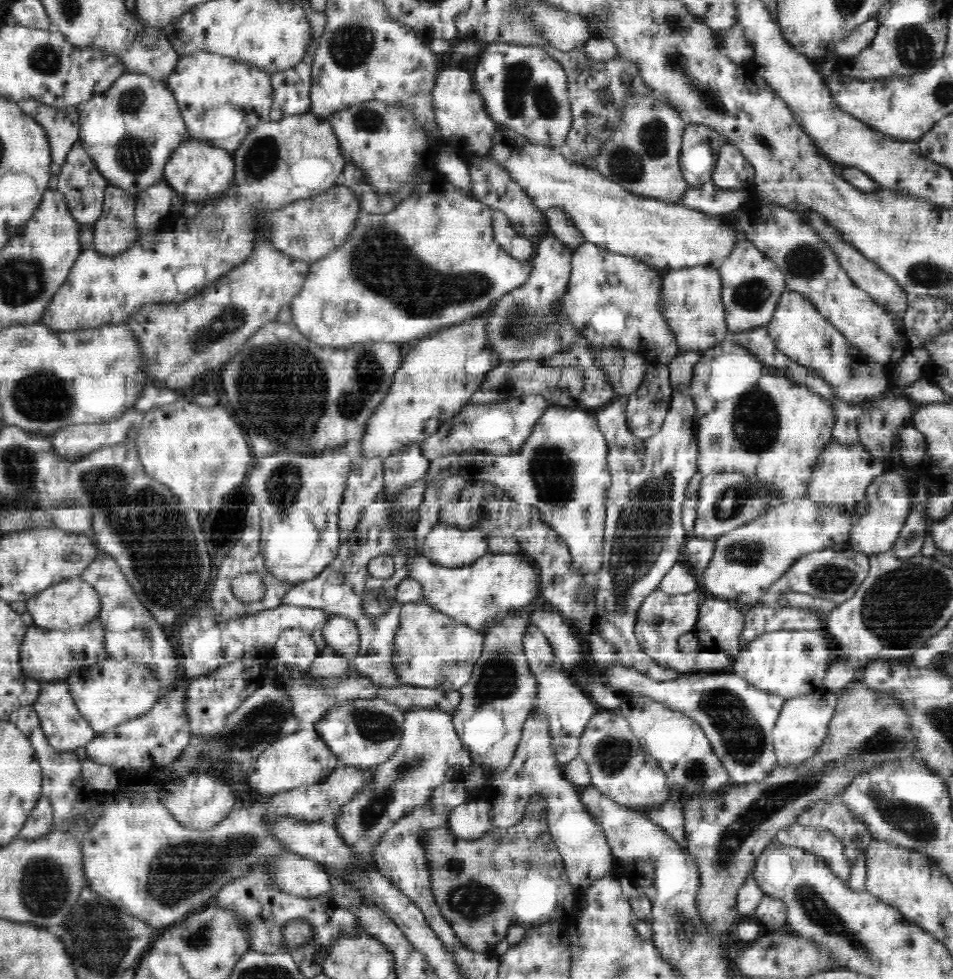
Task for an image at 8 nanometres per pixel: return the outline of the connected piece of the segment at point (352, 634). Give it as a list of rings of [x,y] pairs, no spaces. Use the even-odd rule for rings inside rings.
[[[329,613],[329,620],[321,630],[327,647],[352,662],[359,649],[359,630],[355,621],[346,616]]]

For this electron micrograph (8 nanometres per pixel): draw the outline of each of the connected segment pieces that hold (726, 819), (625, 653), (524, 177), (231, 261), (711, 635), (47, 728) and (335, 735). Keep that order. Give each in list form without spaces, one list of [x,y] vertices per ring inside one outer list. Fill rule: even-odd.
[[[860,681],[847,685],[839,694],[837,705],[829,722],[829,731],[821,748],[812,758],[801,765],[782,768],[776,766],[769,776],[761,781],[734,784],[722,794],[694,798],[683,809],[685,818],[686,850],[695,858],[699,867],[700,884],[696,896],[699,919],[710,933],[724,934],[732,924],[738,922],[737,892],[755,868],[761,853],[776,839],[778,830],[797,822],[800,814],[818,800],[830,800],[842,795],[846,782],[854,774],[862,774],[874,766],[874,762],[890,762],[890,758],[915,758],[916,740],[910,730],[906,709],[888,694],[880,694]]]
[[[690,390],[685,394],[676,392],[670,402],[662,428],[655,436],[640,443],[628,429],[627,408],[628,396],[620,396],[604,408],[598,409],[596,418],[602,435],[606,438],[609,450],[609,473],[611,487],[607,492],[607,512],[605,532],[603,536],[603,561],[599,571],[588,573],[586,577],[595,586],[596,612],[594,627],[600,637],[615,647],[615,660],[626,668],[636,668],[650,678],[666,678],[666,670],[658,666],[638,643],[634,632],[635,619],[638,618],[639,607],[650,592],[659,588],[661,580],[678,562],[682,562],[689,570],[704,572],[714,552],[714,540],[702,537],[688,537],[681,521],[682,508],[686,501],[686,489],[690,479],[699,472],[698,454],[698,419],[697,409]]]
[[[508,127],[496,129],[490,154],[493,154],[494,162],[502,163],[502,167],[520,183],[538,210],[545,212],[550,208],[561,208],[571,216],[573,225],[588,242],[597,243],[604,250],[616,254],[630,255],[649,266],[657,266],[658,270],[680,270],[684,267],[708,265],[712,261],[721,262],[741,240],[737,227],[724,224],[718,216],[708,216],[705,212],[692,210],[682,203],[662,202],[660,198],[644,198],[632,194],[618,183],[602,176],[596,169],[568,164],[557,148],[529,143],[526,137]]]
[[[312,112],[292,114],[278,120],[262,121],[260,125],[252,129],[244,138],[242,144],[233,153],[234,178],[230,187],[223,191],[218,198],[211,200],[210,204],[195,217],[186,217],[186,214],[173,214],[162,218],[160,226],[150,234],[139,235],[127,250],[122,254],[102,255],[95,249],[83,250],[79,254],[70,274],[65,282],[58,288],[58,292],[51,297],[46,304],[46,310],[42,316],[42,322],[53,327],[54,330],[86,330],[87,327],[100,327],[108,325],[121,325],[134,314],[143,303],[183,302],[194,294],[194,288],[188,288],[186,292],[186,280],[180,284],[180,270],[182,268],[202,268],[204,280],[202,288],[216,283],[224,274],[234,270],[238,264],[246,262],[252,250],[253,230],[256,229],[256,220],[262,212],[282,208],[301,199],[310,199],[336,185],[336,178],[342,174],[346,166],[345,155],[341,153],[340,142],[329,120],[320,118]],[[292,132],[302,132],[302,140],[298,144],[298,150],[288,150],[288,144],[292,144]],[[306,158],[324,158],[332,164],[332,174],[326,176],[322,184],[310,184],[308,170],[300,166]],[[206,216],[219,216],[223,222],[222,232],[212,234],[202,230],[202,222]]]
[[[726,599],[701,601],[694,633],[701,649],[724,652],[732,658],[743,648],[741,634],[745,615]]]
[[[66,680],[43,683],[40,694],[34,701],[33,709],[37,712],[41,729],[54,750],[66,751],[76,750],[80,746],[86,747],[86,744],[97,736],[90,723],[82,718],[74,699],[70,696],[70,687],[66,684]]]
[[[382,699],[342,701],[334,705],[315,725],[318,734],[337,755],[337,766],[348,765],[362,769],[372,769],[386,762],[402,740],[405,711]]]

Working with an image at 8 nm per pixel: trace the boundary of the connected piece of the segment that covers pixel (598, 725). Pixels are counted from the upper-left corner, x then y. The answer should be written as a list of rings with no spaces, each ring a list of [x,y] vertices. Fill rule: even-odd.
[[[600,711],[586,725],[579,738],[579,757],[586,761],[591,784],[614,802],[631,808],[659,806],[670,796],[666,773],[634,736],[624,714]]]

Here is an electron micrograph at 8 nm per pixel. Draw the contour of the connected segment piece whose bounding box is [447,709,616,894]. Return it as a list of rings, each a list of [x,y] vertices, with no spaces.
[[[532,709],[523,724],[521,739],[510,766],[500,776],[495,776],[483,797],[468,800],[454,808],[449,814],[447,827],[456,838],[478,840],[492,828],[507,829],[518,824],[524,818],[532,796],[539,796],[545,802],[549,833],[560,850],[570,885],[581,894],[598,879],[612,873],[616,860],[602,827],[582,804],[579,788],[566,780],[563,770],[558,768],[552,740],[546,720],[535,716]]]

